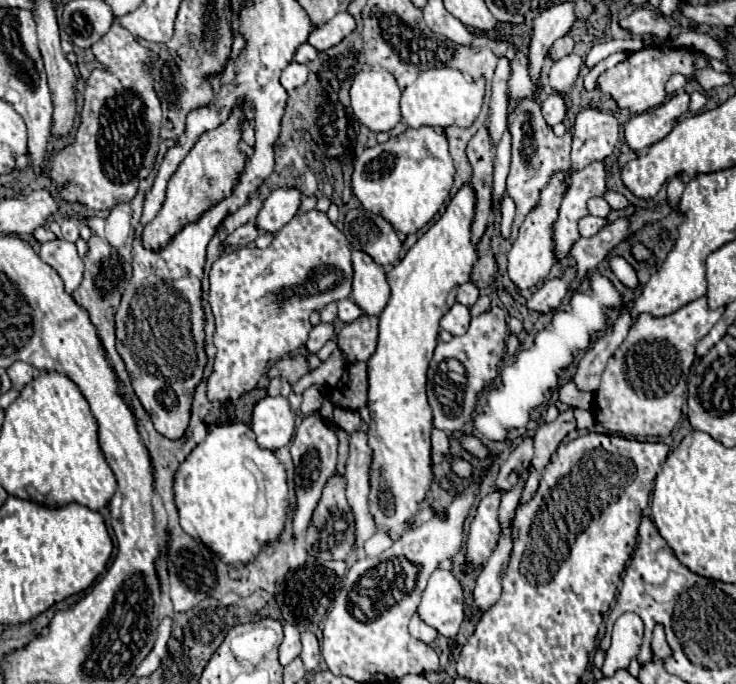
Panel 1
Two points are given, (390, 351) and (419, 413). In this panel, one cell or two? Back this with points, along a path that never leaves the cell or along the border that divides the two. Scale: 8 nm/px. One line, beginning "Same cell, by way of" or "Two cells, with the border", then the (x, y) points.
Same cell, by way of (404, 383)

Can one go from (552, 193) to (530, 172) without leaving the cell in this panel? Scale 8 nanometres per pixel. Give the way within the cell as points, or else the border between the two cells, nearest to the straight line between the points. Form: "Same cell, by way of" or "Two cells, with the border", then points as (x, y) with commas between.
Two cells, with the border (511, 240), (517, 239), (519, 226), (527, 217), (527, 214), (537, 205), (539, 194), (549, 183), (552, 173), (556, 171), (569, 171)

